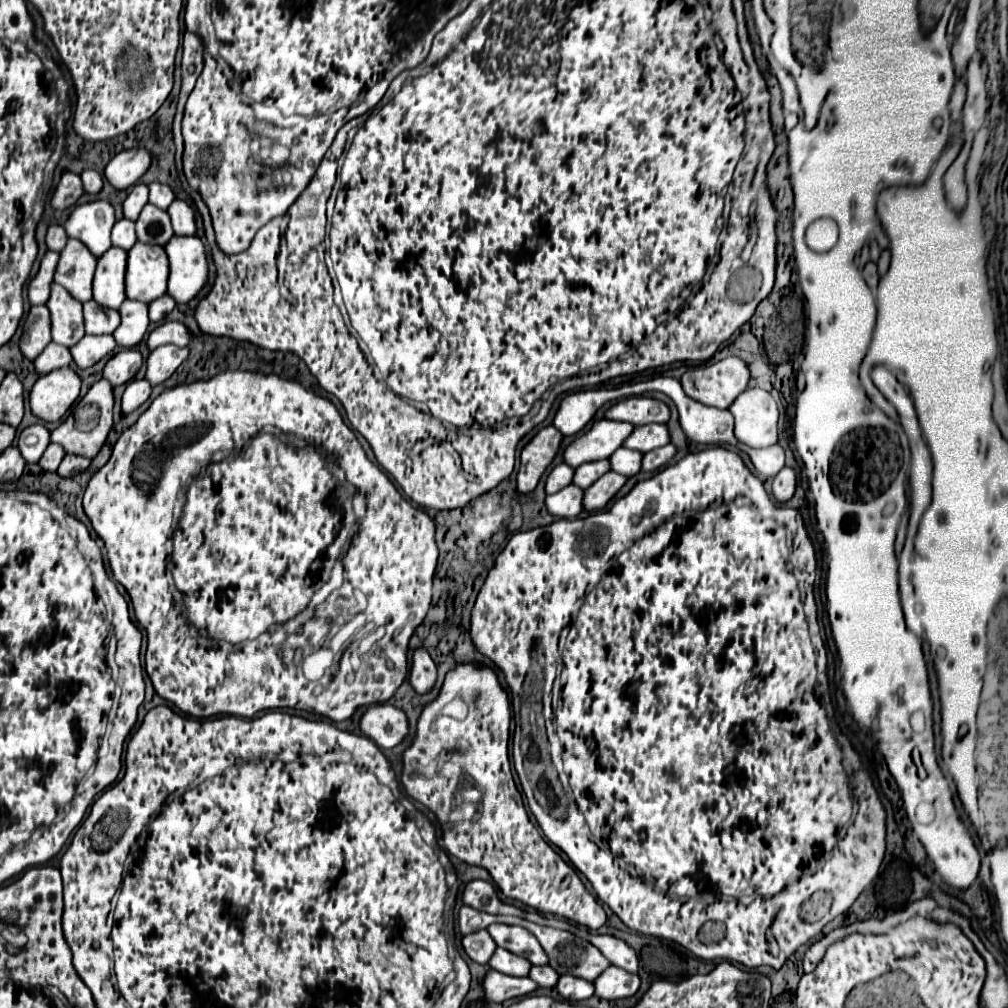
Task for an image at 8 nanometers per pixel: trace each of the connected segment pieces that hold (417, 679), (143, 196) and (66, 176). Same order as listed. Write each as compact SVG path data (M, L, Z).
M419 647L413 651L411 669L409 669L409 683L417 693L427 693L437 679L437 667L429 653Z
M133 185L129 195L125 197L123 201L123 215L131 221L137 219L137 213L143 209L143 205L147 203L147 195L149 195L149 189L147 185Z
M67 171L67 173L63 173L59 185L55 187L55 191L53 191L53 195L51 195L51 207L53 207L53 209L67 209L67 207L71 207L81 195L83 195L81 177Z

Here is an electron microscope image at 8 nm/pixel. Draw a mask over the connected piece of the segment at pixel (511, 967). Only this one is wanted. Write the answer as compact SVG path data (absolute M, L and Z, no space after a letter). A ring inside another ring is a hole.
M497 949L493 953L493 957L489 959L489 967L495 971L501 971L505 975L513 975L513 977L525 977L531 969L531 963L519 955L513 955L505 949Z

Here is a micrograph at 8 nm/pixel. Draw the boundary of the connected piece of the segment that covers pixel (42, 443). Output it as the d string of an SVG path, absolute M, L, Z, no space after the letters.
M31 425L19 435L19 451L27 463L37 463L49 445L49 431L43 425Z

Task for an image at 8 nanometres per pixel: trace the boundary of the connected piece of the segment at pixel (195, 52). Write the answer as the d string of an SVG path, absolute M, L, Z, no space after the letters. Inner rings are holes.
M185 33L183 37L183 59L181 59L181 93L179 93L179 111L185 105L189 93L195 87L195 81L203 69L203 53L201 41L193 33Z

